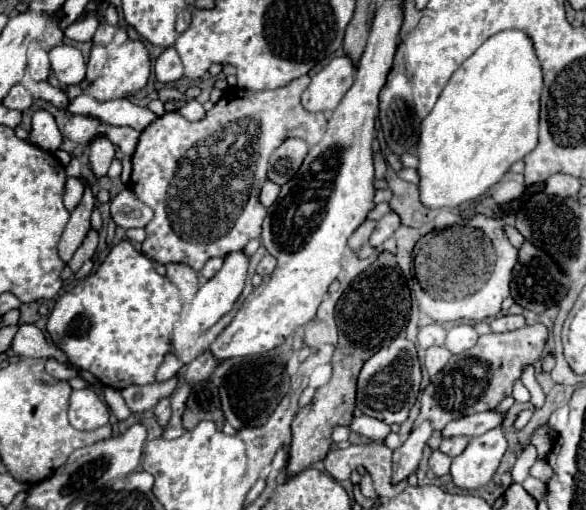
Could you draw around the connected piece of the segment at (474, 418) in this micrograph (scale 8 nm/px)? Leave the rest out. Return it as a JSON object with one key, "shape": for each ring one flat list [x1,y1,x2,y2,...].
{"shape":[[493,410,489,412,479,412,479,414,471,414,471,416,463,416,459,420,449,422,443,428,443,438,451,438,451,436,479,436,495,426,499,426,503,422,503,414,497,414]]}

